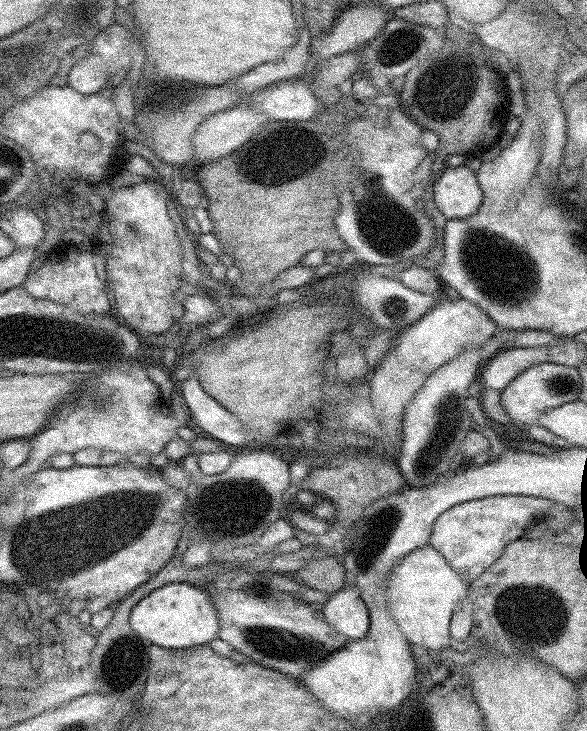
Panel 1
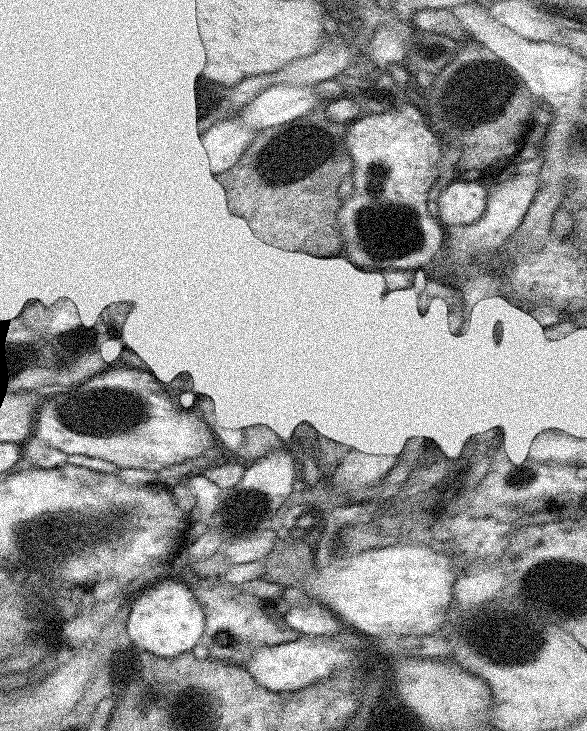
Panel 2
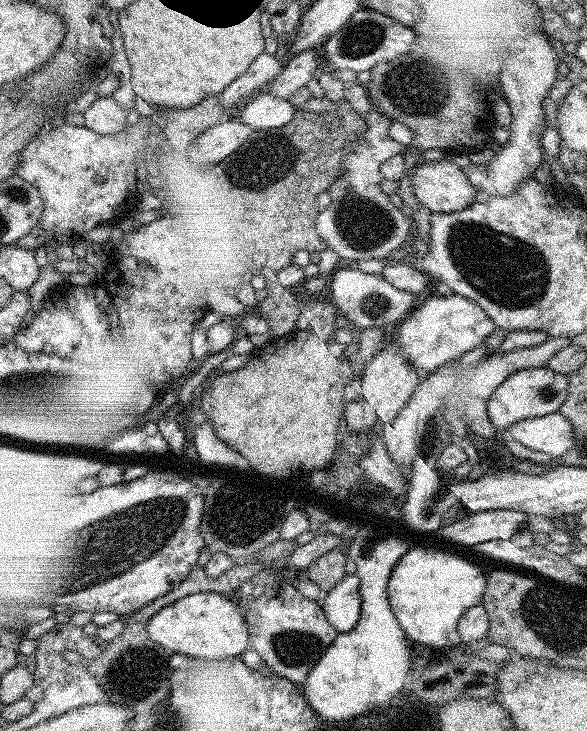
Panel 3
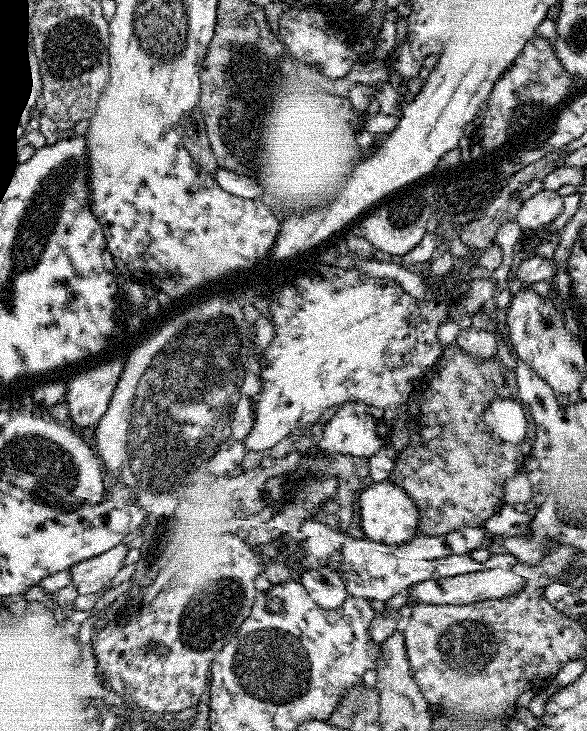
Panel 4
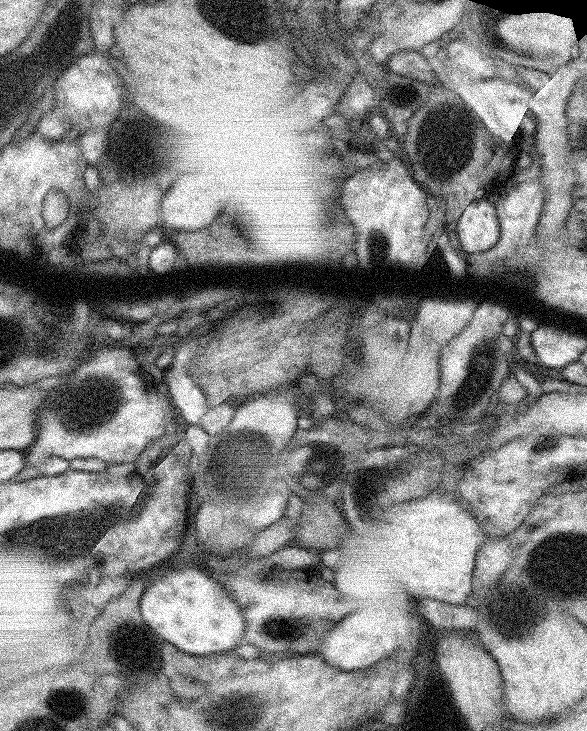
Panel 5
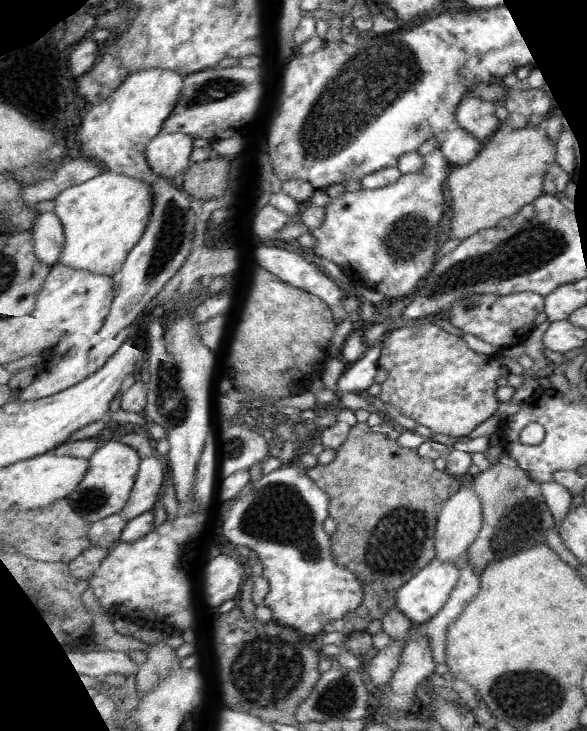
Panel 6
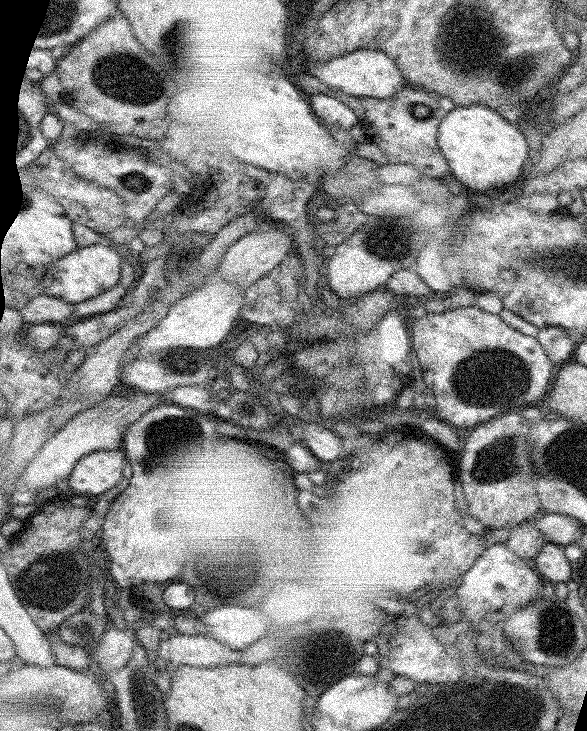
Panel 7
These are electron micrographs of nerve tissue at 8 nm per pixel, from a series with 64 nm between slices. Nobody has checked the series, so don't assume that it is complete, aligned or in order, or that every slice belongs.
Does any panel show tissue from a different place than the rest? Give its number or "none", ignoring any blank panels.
4

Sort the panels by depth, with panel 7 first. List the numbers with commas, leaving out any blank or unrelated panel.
7, 2, 5, 6, 1, 3

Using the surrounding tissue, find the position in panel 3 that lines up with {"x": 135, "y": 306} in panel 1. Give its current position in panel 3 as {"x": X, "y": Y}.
{"x": 149, "y": 349}

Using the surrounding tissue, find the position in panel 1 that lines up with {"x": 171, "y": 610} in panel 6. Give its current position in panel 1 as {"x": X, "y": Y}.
{"x": 559, "y": 238}

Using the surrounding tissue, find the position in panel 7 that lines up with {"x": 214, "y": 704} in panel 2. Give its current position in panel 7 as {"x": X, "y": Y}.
{"x": 441, "y": 48}

